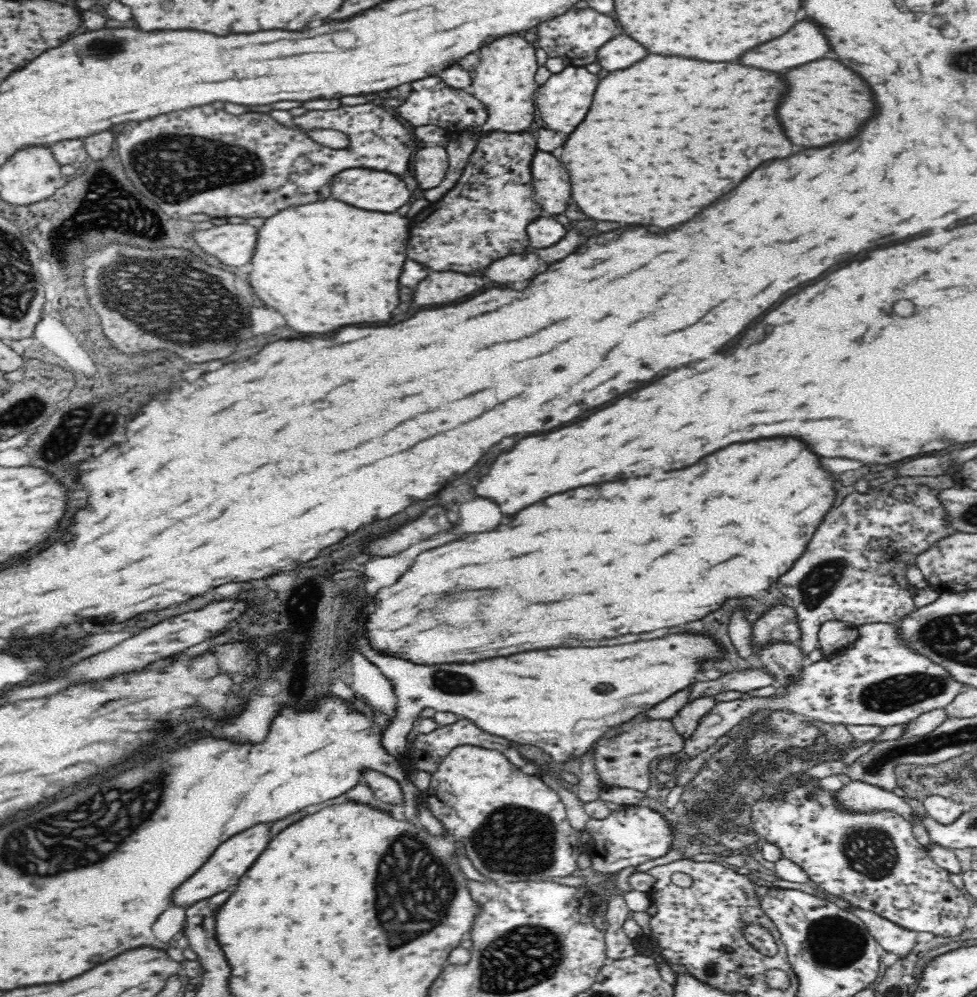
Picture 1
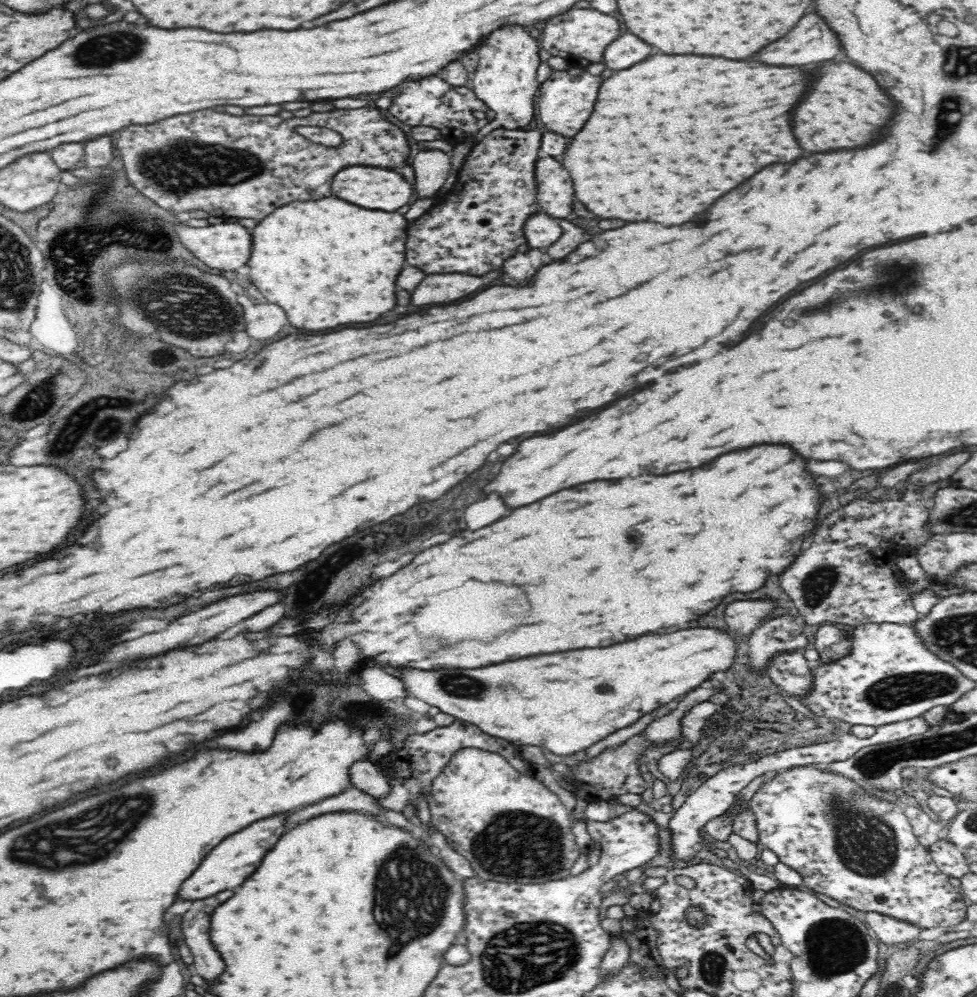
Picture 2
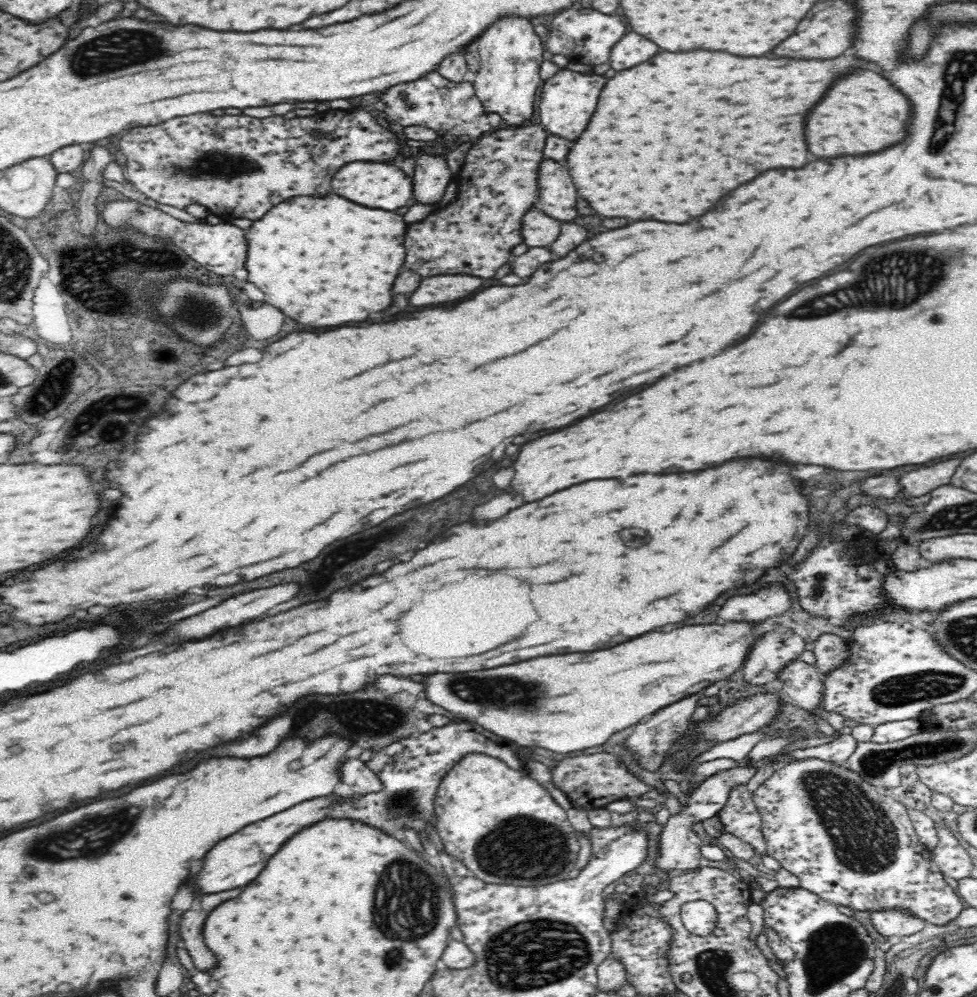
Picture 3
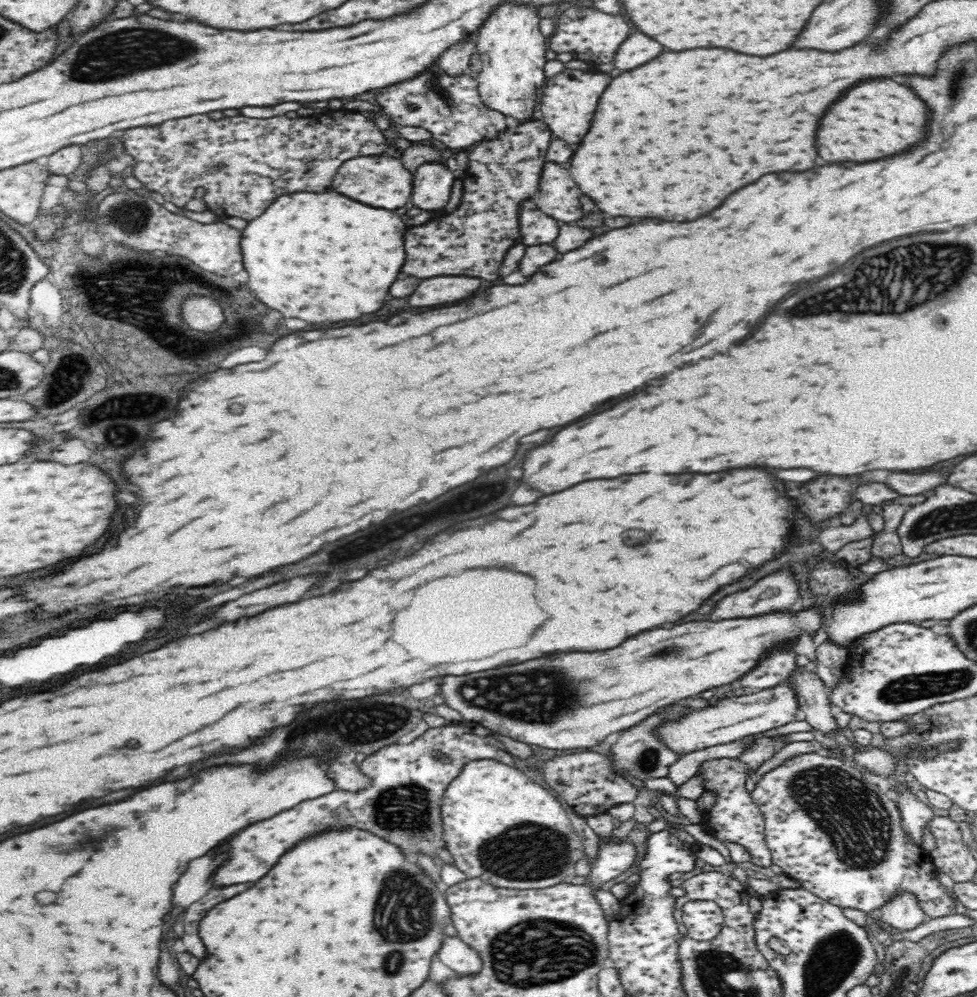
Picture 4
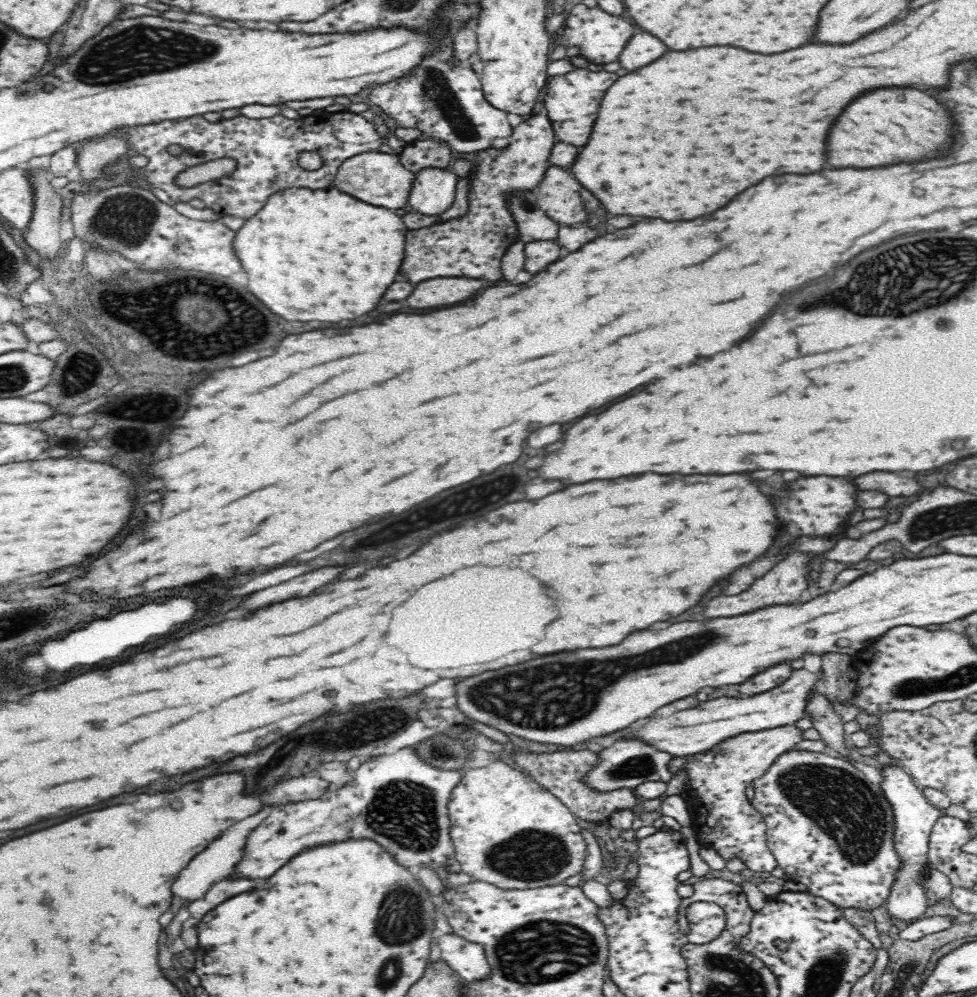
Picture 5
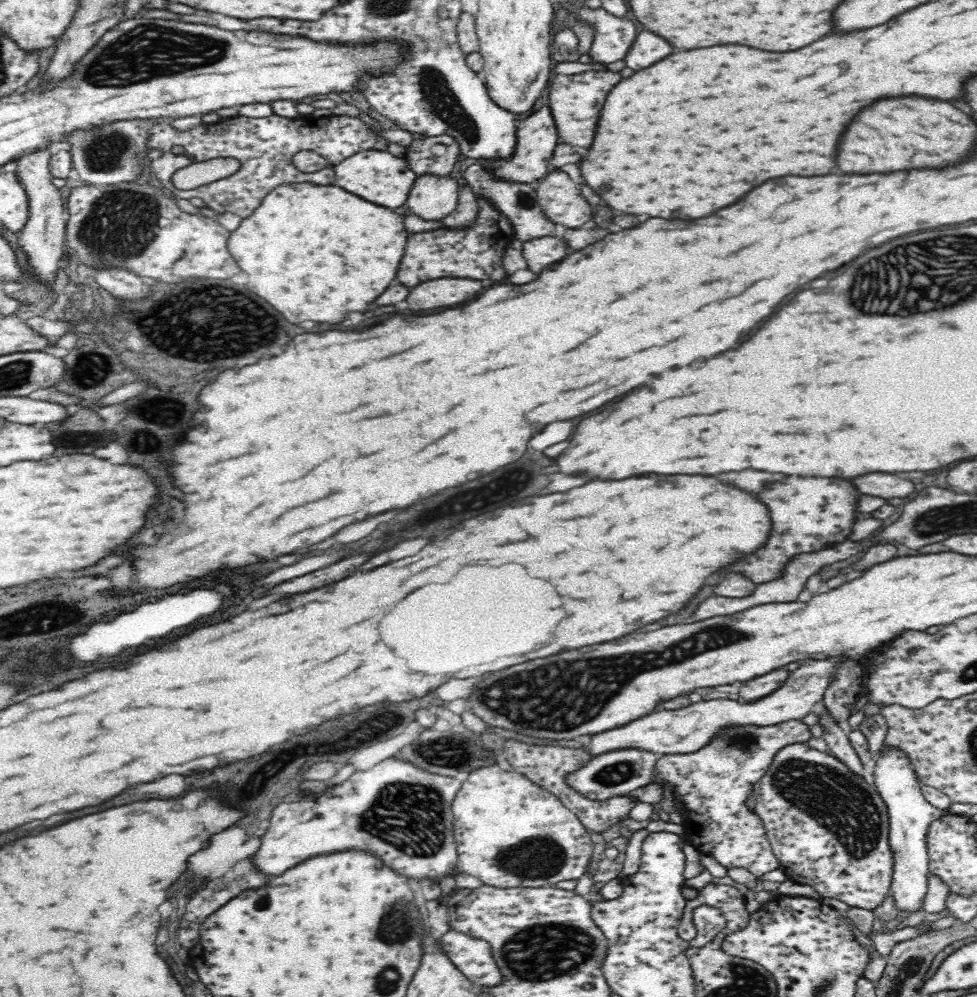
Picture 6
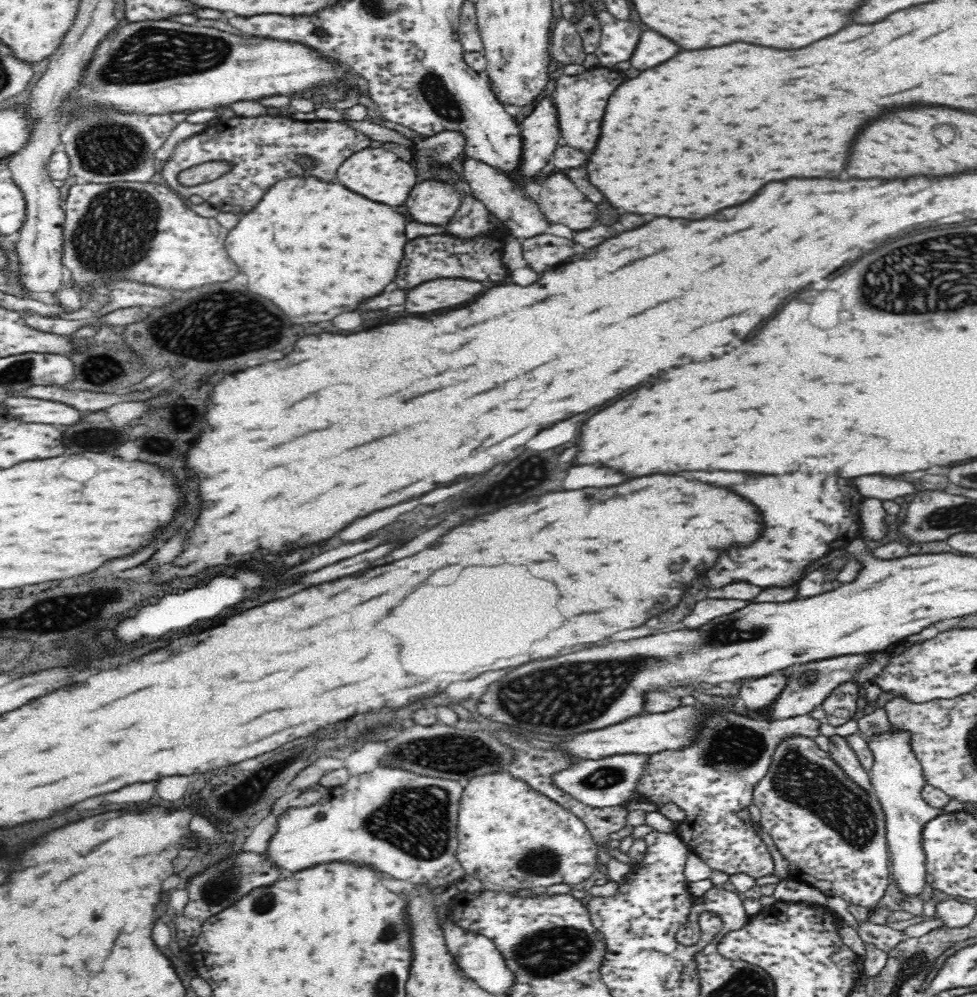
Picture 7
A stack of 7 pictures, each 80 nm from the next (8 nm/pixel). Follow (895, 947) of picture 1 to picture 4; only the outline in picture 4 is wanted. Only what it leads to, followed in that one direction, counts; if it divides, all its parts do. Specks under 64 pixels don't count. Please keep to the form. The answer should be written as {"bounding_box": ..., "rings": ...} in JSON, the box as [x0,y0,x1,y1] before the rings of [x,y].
{"bounding_box":[880,893,924,932],"rings":[[[910,893],[896,895],[880,909],[880,925],[884,929],[912,932],[922,926],[924,911],[920,909],[919,901]]]}

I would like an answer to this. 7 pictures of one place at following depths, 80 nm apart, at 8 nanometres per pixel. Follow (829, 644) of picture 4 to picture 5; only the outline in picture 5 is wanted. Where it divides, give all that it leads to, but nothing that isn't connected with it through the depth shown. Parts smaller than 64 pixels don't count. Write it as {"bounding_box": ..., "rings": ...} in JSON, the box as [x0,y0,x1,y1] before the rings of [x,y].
{"bounding_box":[819,652,858,704],"rings":[[[824,652],[819,655],[822,693],[833,704],[842,704],[854,692],[854,680],[858,678],[852,669],[850,655],[841,652]]]}

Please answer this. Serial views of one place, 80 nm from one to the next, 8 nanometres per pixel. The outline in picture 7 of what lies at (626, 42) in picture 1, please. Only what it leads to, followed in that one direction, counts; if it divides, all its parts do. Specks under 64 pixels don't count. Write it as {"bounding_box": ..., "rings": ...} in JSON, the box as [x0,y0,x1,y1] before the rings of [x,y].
{"bounding_box":[630,32,678,70],"rings":[[[644,32],[636,46],[636,54],[632,54],[630,64],[638,70],[648,70],[658,66],[660,62],[678,54],[678,46],[668,38],[656,32]]]}

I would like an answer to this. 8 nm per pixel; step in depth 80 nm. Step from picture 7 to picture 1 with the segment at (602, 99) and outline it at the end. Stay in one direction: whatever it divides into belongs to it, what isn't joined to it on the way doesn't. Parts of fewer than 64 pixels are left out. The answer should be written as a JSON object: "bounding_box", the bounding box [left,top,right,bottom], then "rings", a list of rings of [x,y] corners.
{"bounding_box":[536,68,600,134],"rings":[[[566,68],[560,74],[552,74],[546,84],[539,85],[536,106],[546,128],[570,134],[584,120],[586,110],[590,110],[590,102],[598,86],[598,80],[600,78],[596,74],[590,74],[586,68]]]}

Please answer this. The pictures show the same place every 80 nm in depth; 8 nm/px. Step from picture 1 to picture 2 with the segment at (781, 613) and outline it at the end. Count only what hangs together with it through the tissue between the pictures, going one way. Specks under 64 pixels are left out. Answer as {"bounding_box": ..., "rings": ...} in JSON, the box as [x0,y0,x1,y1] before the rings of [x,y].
{"bounding_box":[746,612,807,671],"rings":[[[786,612],[776,614],[751,632],[746,642],[748,661],[753,670],[765,671],[772,656],[784,650],[803,650],[807,643],[803,623]]]}

